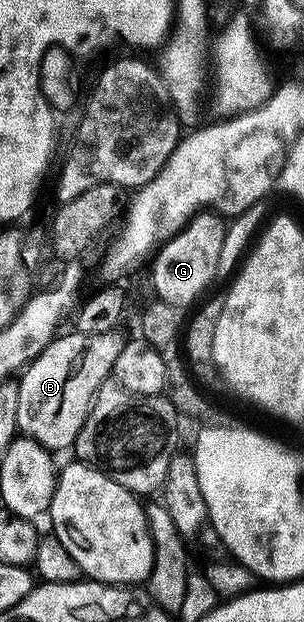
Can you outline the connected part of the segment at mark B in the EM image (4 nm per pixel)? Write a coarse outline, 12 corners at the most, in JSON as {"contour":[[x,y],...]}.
{"contour":[[61,334],[23,368],[17,428],[71,448],[126,342]]}

